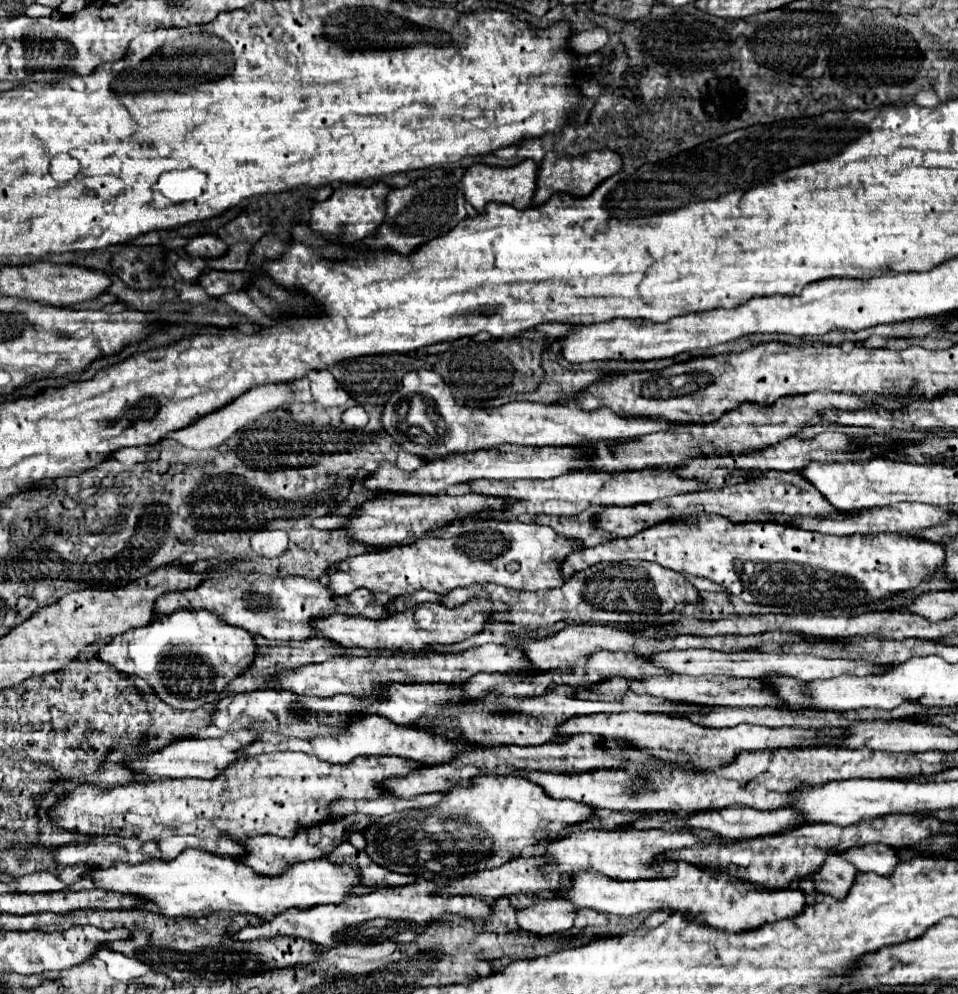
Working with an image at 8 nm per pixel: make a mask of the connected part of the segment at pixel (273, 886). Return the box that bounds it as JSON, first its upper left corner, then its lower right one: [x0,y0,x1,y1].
[82,849,358,919]

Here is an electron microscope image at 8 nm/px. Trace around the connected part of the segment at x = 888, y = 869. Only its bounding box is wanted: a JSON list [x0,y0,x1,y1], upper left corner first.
[840,843,896,875]

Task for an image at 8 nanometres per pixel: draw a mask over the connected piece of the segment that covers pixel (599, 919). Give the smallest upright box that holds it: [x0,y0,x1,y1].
[574,909,606,929]

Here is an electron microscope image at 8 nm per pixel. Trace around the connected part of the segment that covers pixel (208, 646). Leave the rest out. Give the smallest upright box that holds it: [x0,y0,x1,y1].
[98,611,254,709]

